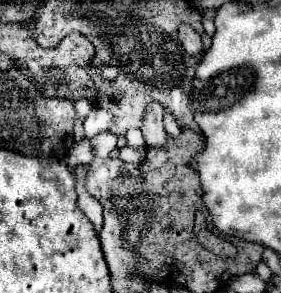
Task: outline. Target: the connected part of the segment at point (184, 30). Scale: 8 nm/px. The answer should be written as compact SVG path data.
M185 23L179 25L179 41L189 55L199 55L201 53L201 37L191 25L185 25Z

